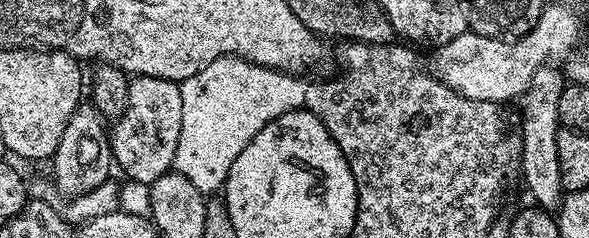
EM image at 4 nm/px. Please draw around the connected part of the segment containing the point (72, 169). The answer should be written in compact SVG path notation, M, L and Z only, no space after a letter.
M81 104L74 115L70 115L70 123L66 123L66 131L62 131L62 143L58 143L58 151L50 158L51 165L51 180L65 198L86 195L86 191L94 191L94 187L109 180L111 173L108 172L114 169L110 133L104 117L93 104Z

